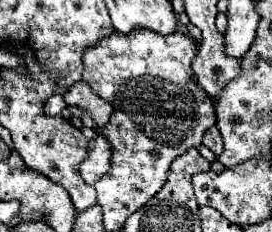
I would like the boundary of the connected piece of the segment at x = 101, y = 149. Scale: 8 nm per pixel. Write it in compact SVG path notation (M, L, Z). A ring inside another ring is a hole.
M101 135L90 140L88 158L80 165L80 175L94 185L111 166L112 145Z

